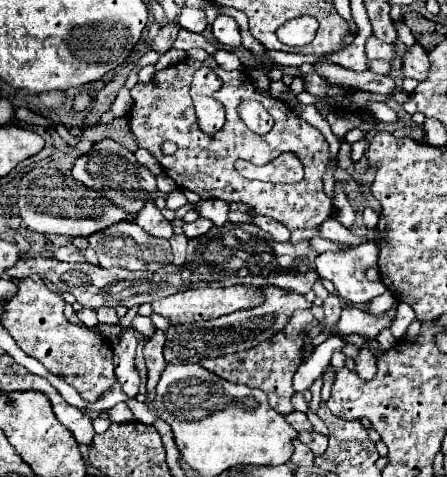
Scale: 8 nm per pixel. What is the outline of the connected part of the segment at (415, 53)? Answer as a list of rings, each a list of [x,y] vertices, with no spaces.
[[[413,44],[405,50],[403,54],[403,74],[407,78],[415,78],[415,80],[423,80],[427,78],[427,70],[429,70],[429,58],[427,52],[423,50],[423,46]]]

